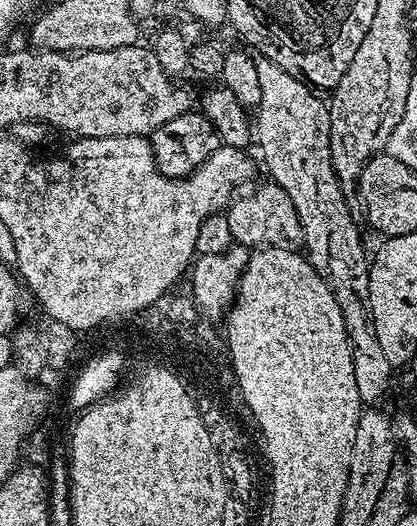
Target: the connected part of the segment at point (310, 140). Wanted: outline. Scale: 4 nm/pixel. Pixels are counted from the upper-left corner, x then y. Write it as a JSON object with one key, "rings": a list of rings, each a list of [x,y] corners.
{"rings":[[[260,58],[256,60],[256,69],[258,70],[258,86],[262,86],[262,98],[254,112],[254,140],[258,145],[260,143],[260,152],[264,155],[264,164],[268,167],[271,183],[277,184],[286,195],[288,201],[294,206],[294,210],[298,214],[298,222],[300,223],[300,240],[304,244],[303,251],[306,253],[308,261],[314,266],[314,270],[326,282],[326,286],[330,286],[330,290],[334,294],[334,298],[338,302],[338,306],[342,310],[342,318],[346,322],[346,334],[348,335],[348,345],[352,348],[352,361],[354,362],[354,383],[358,385],[358,394],[361,401],[368,406],[376,406],[380,399],[388,392],[388,382],[392,378],[394,366],[390,363],[386,354],[382,354],[382,346],[376,337],[376,331],[372,325],[372,314],[368,310],[368,270],[370,267],[370,256],[364,253],[364,244],[360,241],[360,228],[356,225],[356,220],[352,217],[352,212],[348,209],[349,197],[344,191],[343,184],[340,179],[336,177],[336,171],[332,165],[332,151],[330,150],[330,118],[332,117],[329,105],[326,103],[323,95],[317,94],[309,85],[305,84],[303,80],[298,79],[297,76],[291,76],[286,70],[282,70],[282,66],[278,66],[274,62]]]}

